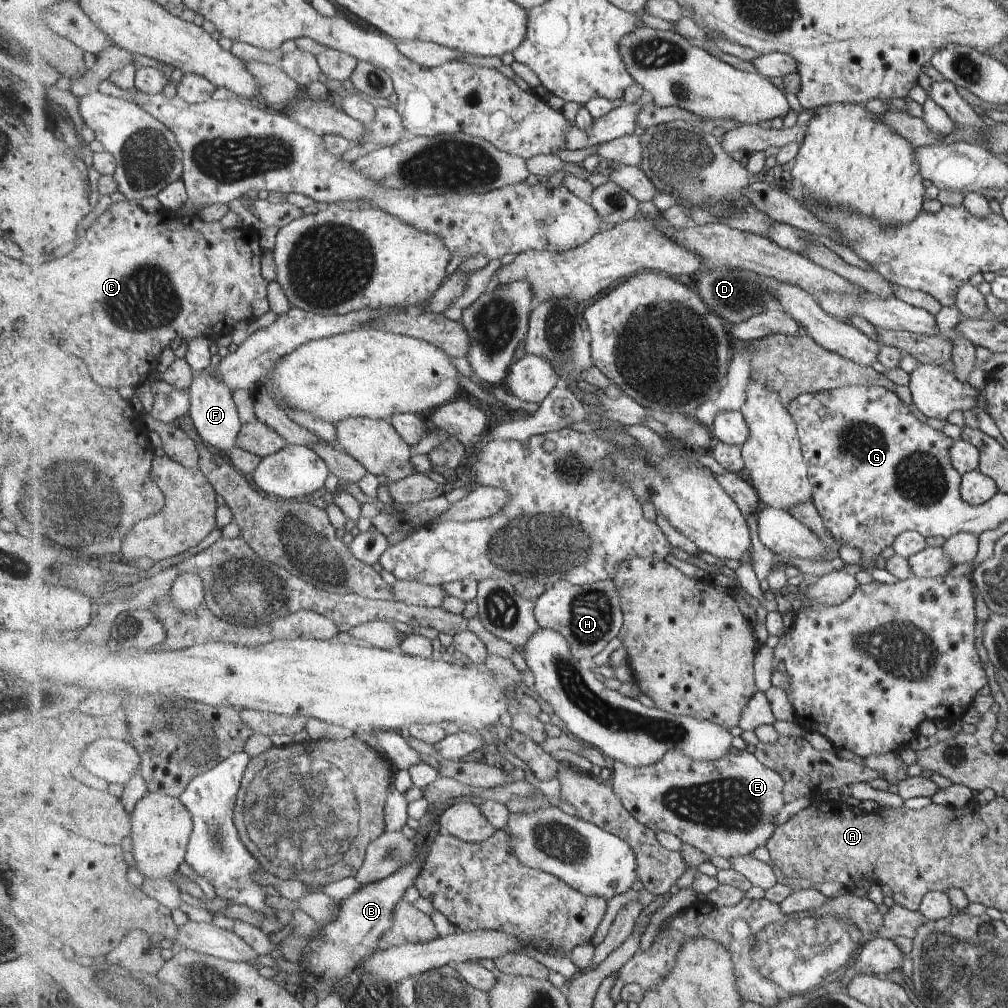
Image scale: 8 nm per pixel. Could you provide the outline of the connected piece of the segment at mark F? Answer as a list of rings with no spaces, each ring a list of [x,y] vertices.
[[[213,356],[213,366],[209,366],[207,370],[195,374],[194,382],[190,386],[190,416],[203,442],[217,451],[223,451],[227,454],[231,451],[231,448],[235,448],[238,445],[243,423],[233,392],[225,382],[215,378],[215,370],[219,368],[221,360],[223,360],[221,356]]]

